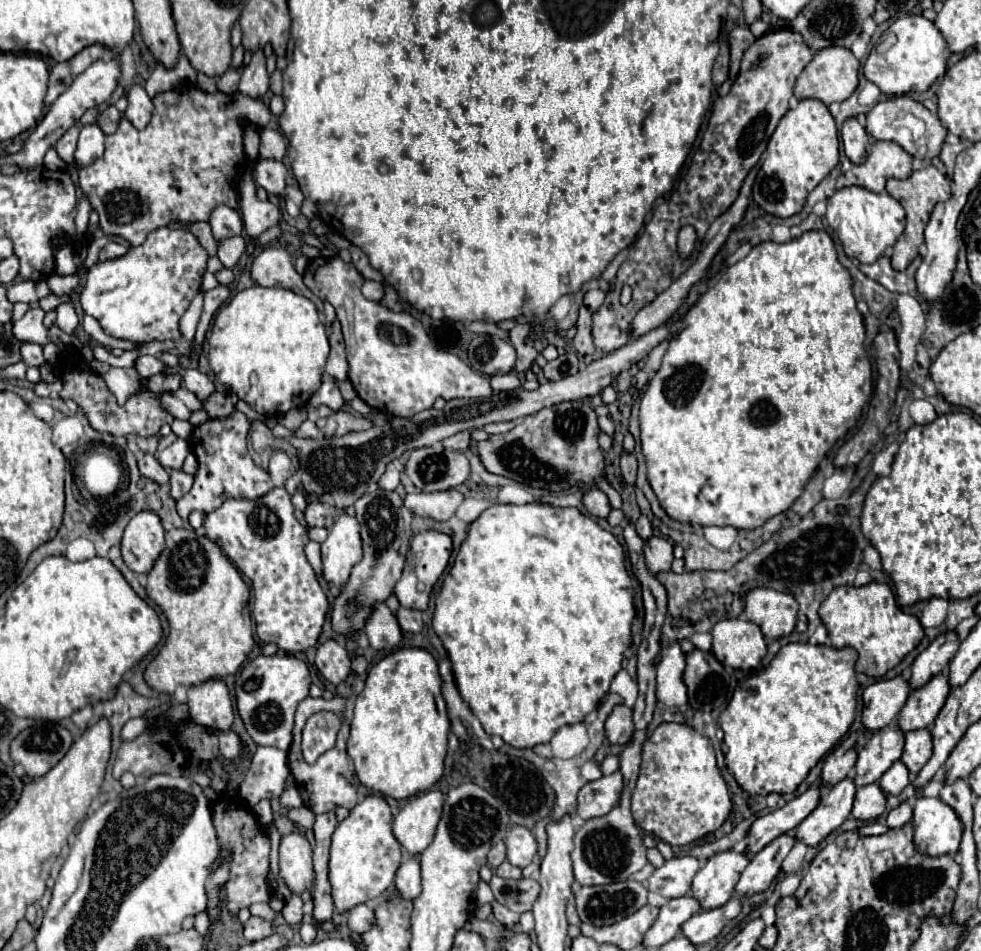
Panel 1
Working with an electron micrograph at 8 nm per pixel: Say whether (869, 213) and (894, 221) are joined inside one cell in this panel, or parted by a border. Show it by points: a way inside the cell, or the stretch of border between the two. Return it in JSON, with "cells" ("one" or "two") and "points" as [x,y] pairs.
{"cells":"one","points":[[884,223]]}

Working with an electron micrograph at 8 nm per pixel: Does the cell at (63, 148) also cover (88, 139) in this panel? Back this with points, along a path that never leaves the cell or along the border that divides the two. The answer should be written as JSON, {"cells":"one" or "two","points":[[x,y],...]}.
{"cells":"two","points":[[74,161],[80,132],[79,125]]}

